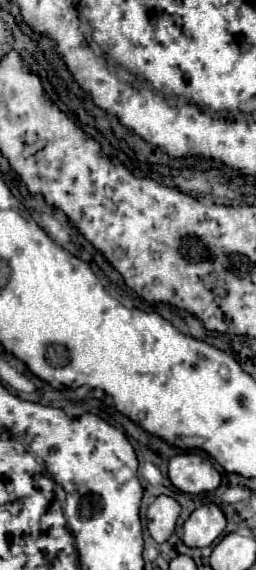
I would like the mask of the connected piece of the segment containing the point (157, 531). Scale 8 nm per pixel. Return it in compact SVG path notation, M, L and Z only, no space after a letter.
M159 495L147 509L147 531L157 543L165 543L175 531L181 507L173 497Z

